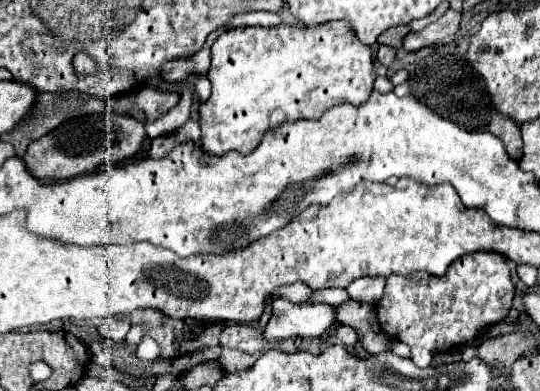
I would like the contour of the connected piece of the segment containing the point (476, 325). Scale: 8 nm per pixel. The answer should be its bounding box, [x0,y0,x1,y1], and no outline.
[375,251,515,367]

